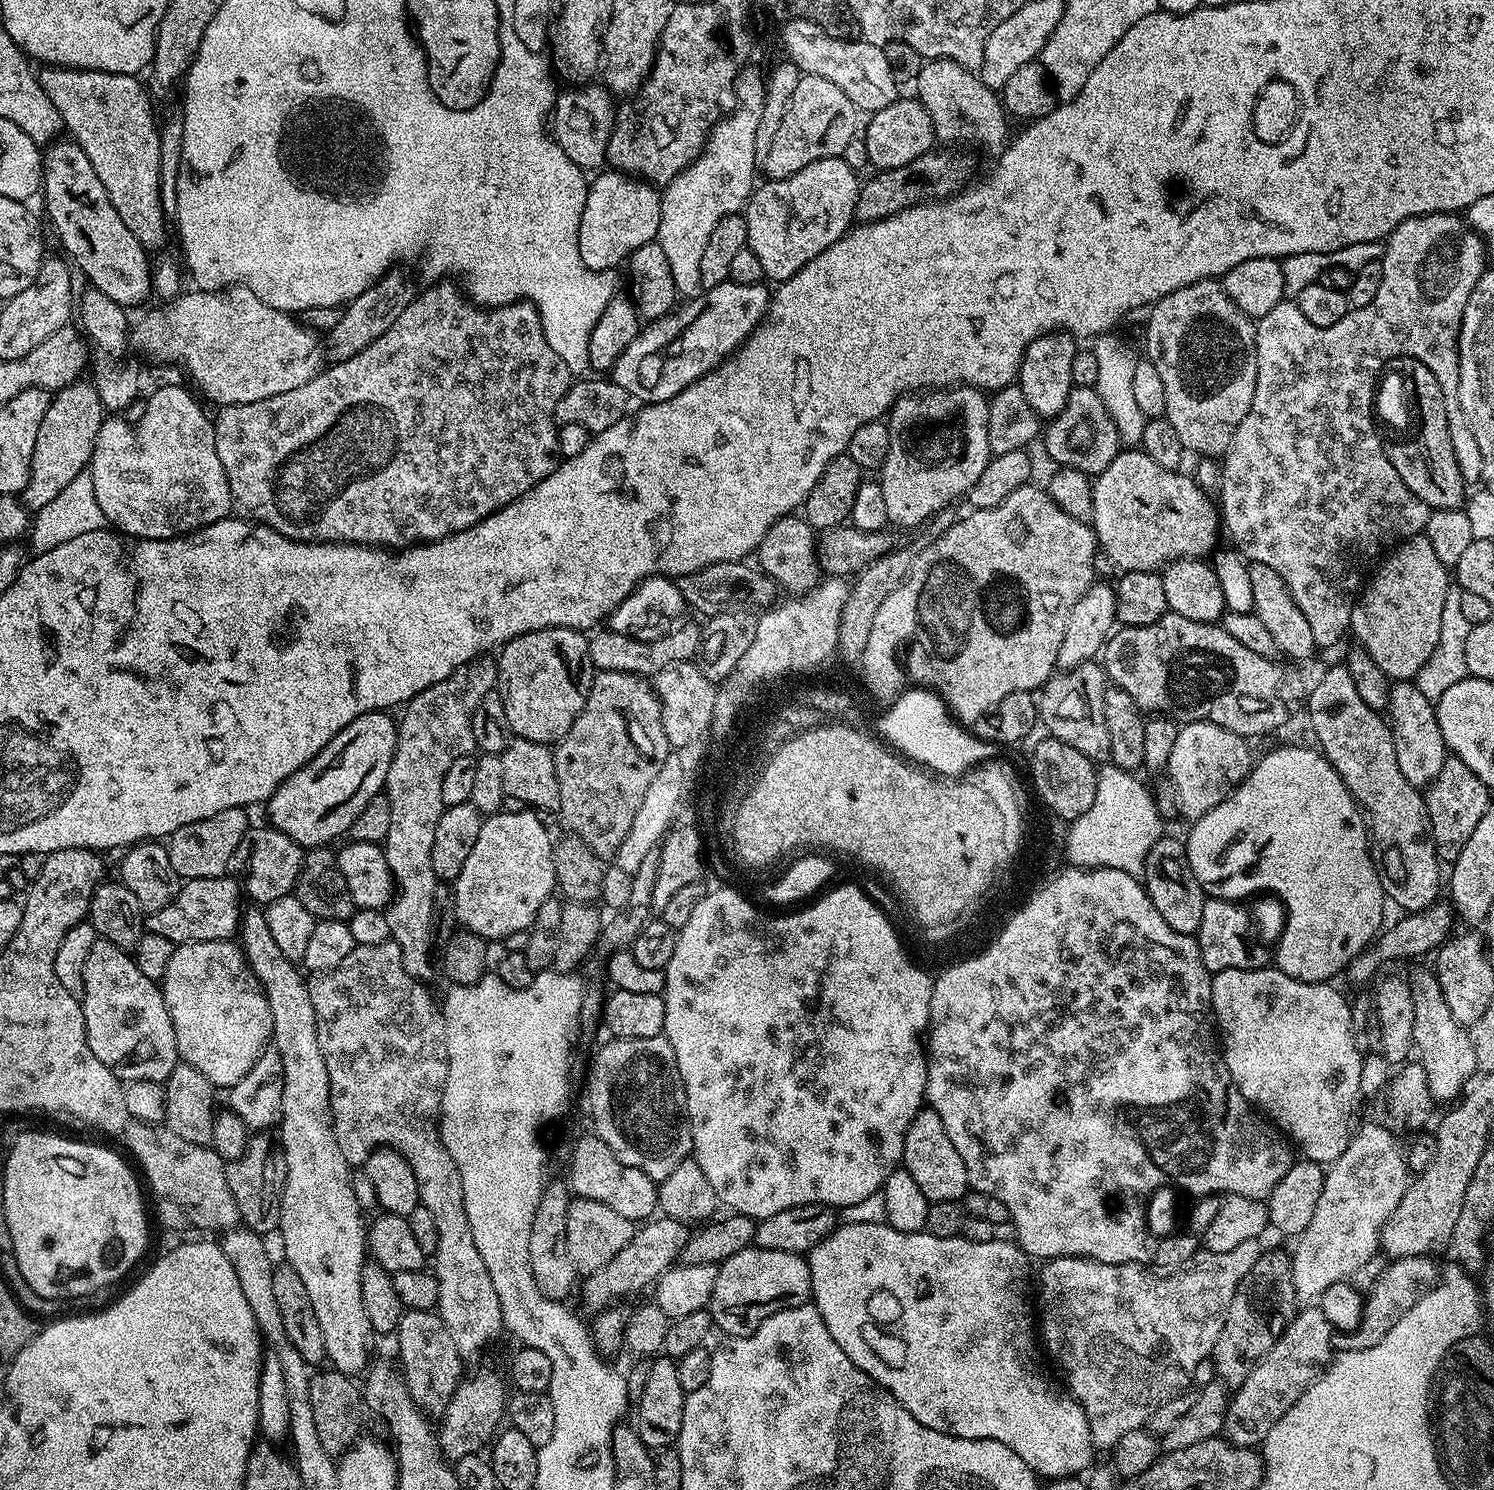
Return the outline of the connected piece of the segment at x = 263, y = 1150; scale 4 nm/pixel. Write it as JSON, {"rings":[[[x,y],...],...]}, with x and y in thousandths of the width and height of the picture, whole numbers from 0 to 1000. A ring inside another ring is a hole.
{"rings":[[[171,761],[167,764],[166,771],[162,777],[152,779],[151,796],[154,796],[154,801],[157,801],[157,807],[159,809],[159,815],[163,823],[175,828],[184,828],[187,823],[187,805],[190,803],[190,791],[191,791],[191,780],[190,771],[187,764],[182,765],[179,761]]]}

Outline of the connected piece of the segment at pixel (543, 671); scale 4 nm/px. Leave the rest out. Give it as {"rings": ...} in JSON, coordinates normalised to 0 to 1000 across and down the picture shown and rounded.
{"rings":[[[363,421],[341,430],[334,436],[332,443],[332,458],[336,471],[339,474],[339,483],[347,496],[371,500],[384,487],[387,479],[392,474],[396,460],[398,449],[395,444],[394,428],[385,421]]]}

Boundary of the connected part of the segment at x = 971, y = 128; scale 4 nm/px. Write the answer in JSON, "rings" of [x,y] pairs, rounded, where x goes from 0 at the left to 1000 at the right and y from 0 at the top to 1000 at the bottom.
{"rings":[[[622,40],[616,44],[616,49],[613,51],[612,64],[622,77],[627,95],[633,94],[637,97],[639,94],[649,94],[659,99],[671,100],[675,93],[676,81],[670,65],[665,60],[661,59],[653,48],[645,46],[641,42]]]}

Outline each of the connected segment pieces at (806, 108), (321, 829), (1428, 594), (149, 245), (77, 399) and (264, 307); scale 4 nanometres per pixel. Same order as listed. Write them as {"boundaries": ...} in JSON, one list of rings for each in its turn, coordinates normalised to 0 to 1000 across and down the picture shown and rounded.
{"boundaries":[[[[536,50],[534,58],[531,60],[531,66],[529,66],[529,71],[526,74],[526,79],[523,79],[523,85],[521,85],[521,90],[518,90],[518,95],[515,95],[515,103],[510,106],[510,115],[514,117],[515,121],[525,121],[534,114],[542,111],[542,109],[565,105],[570,98],[570,93],[574,93],[573,78],[574,74],[558,58],[558,55],[553,55],[553,52]]],[[[259,477],[246,478],[242,479],[242,482],[237,482],[234,487],[232,487],[207,511],[205,511],[194,522],[183,530],[183,533],[178,538],[179,548],[181,555],[189,557],[197,566],[203,568],[204,570],[214,569],[222,567],[222,564],[225,564],[228,560],[232,559],[235,556],[237,549],[242,546],[242,543],[245,542],[245,538],[248,536],[255,534],[257,532],[258,519],[261,517],[261,511],[264,509],[265,503],[265,490],[266,488],[264,483],[262,483]]],[[[947,358],[942,362],[937,363],[920,381],[905,406],[904,424],[906,428],[908,426],[907,432],[916,438],[917,442],[929,453],[930,457],[942,458],[947,455],[952,447],[954,447],[957,439],[960,439],[963,434],[963,426],[965,426],[965,407],[968,407],[971,384],[965,377],[963,377],[963,372],[960,366],[957,366],[955,358]]],[[[29,44],[26,46],[25,53],[31,66],[36,68],[36,74],[41,79],[45,91],[60,106],[66,122],[71,125],[71,130],[79,141],[79,146],[84,149],[84,154],[92,160],[97,168],[107,166],[112,161],[112,150],[107,135],[107,88],[106,81],[102,79],[100,62],[91,51],[78,48],[64,48],[57,46],[38,46]]],[[[58,254],[45,258],[33,268],[28,286],[25,286],[25,297],[23,297],[20,321],[15,331],[15,338],[19,344],[26,344],[28,340],[39,334],[39,332],[41,332],[41,329],[44,329],[44,326],[61,312],[63,297],[70,281],[68,267],[66,267],[64,258]]],[[[155,192],[147,196],[128,195],[124,195],[117,201],[107,205],[105,209],[95,213],[92,217],[90,215],[87,228],[90,233],[92,231],[98,238],[104,242],[110,242],[112,244],[120,244],[126,249],[127,254],[145,272],[175,270],[178,267],[183,267],[183,264],[199,262],[199,259],[205,259],[205,256],[207,256],[218,246],[218,236],[215,226],[197,211],[175,203],[175,200],[167,193]]]]}

